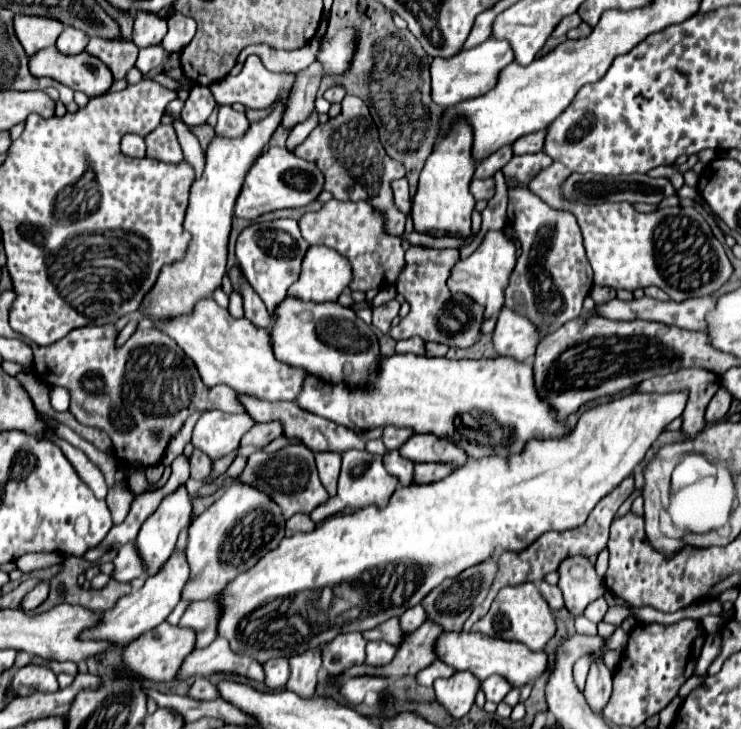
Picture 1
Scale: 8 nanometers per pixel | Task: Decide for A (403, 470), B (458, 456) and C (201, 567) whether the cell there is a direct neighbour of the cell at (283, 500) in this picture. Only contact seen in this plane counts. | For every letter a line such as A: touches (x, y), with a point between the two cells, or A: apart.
A: apart
B: apart
C: touches (265, 495)

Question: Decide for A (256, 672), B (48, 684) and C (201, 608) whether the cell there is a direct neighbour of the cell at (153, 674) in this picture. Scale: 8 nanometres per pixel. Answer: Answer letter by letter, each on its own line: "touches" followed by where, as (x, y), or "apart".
A: touches (181, 662)
B: apart
C: touches (192, 632)

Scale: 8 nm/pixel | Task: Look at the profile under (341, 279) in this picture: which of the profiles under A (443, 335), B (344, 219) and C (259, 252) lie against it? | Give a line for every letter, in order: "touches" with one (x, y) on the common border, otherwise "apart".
A: apart
B: touches (341, 255)
C: touches (299, 272)

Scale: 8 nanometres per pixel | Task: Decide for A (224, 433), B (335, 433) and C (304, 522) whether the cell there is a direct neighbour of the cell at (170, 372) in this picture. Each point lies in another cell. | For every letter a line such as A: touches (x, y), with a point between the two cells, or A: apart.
A: touches (224, 411)
B: touches (242, 403)
C: apart

